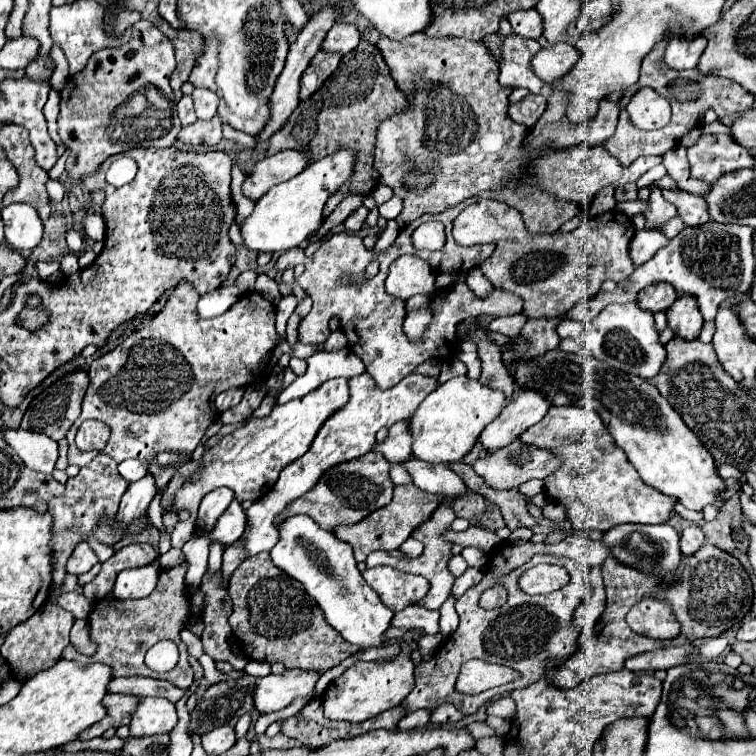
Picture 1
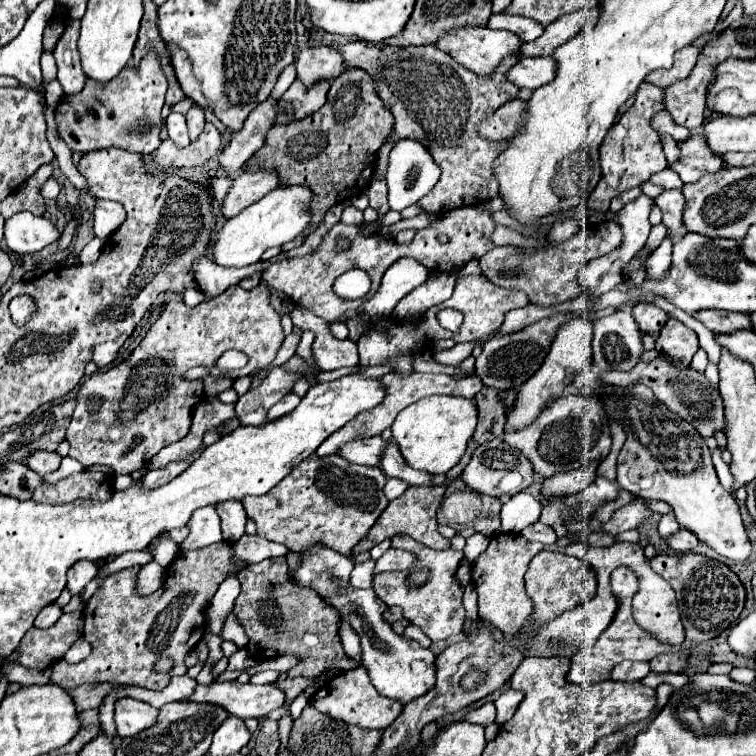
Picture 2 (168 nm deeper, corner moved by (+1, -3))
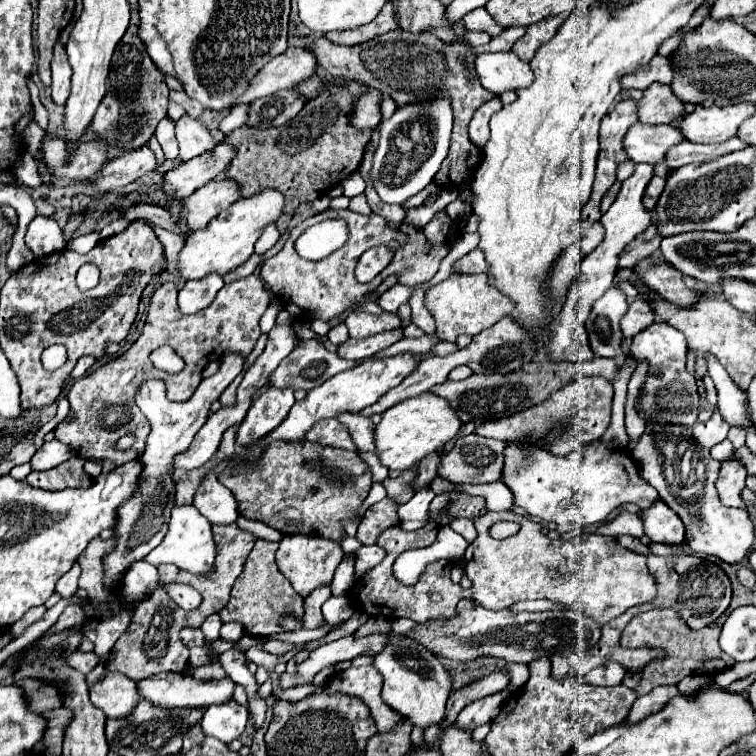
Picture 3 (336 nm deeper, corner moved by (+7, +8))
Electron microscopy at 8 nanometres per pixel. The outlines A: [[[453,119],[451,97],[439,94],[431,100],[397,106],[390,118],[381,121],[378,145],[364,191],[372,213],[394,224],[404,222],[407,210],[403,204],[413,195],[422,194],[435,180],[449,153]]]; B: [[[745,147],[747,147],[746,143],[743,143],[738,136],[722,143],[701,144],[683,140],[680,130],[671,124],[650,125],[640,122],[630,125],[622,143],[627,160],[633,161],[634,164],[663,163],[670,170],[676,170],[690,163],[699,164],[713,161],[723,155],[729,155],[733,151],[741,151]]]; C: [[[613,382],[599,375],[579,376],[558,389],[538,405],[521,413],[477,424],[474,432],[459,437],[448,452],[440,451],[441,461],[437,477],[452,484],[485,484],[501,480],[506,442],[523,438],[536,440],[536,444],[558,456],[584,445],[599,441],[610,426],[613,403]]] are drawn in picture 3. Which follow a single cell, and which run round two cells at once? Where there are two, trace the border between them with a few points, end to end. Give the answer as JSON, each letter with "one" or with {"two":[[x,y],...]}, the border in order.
{"A":{"two":[[369,180],[376,194],[384,202],[402,206]]},"B":{"two":[[682,140],[674,144],[665,153],[664,162]]},"C":{"two":[[473,433],[501,439],[505,442]]}}

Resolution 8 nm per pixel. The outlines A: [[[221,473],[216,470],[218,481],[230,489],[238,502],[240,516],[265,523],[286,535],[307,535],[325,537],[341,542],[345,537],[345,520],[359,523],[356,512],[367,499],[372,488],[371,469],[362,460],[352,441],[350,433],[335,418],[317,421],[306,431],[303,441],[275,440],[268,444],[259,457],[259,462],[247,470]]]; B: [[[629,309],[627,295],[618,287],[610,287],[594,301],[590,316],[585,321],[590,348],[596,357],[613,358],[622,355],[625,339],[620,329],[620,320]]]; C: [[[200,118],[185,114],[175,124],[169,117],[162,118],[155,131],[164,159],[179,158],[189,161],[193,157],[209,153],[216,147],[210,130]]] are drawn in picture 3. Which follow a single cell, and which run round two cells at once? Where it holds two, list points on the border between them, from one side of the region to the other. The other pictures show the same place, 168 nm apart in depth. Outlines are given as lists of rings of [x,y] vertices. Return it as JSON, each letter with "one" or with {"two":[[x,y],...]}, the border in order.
{"A":{"two":[[304,440],[330,446],[356,450]]},"B":"one","C":{"two":[[175,124],[174,136],[178,147],[178,157]]}}

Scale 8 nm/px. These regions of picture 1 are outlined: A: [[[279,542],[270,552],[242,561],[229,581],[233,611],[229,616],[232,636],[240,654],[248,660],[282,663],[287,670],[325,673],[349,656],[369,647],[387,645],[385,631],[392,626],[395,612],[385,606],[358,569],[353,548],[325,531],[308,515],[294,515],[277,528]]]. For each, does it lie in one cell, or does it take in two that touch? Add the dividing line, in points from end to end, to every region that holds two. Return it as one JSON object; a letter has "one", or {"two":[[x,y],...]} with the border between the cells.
{"A":{"two":[[270,552],[271,561],[295,579],[314,598],[324,618],[348,642],[363,649]]}}

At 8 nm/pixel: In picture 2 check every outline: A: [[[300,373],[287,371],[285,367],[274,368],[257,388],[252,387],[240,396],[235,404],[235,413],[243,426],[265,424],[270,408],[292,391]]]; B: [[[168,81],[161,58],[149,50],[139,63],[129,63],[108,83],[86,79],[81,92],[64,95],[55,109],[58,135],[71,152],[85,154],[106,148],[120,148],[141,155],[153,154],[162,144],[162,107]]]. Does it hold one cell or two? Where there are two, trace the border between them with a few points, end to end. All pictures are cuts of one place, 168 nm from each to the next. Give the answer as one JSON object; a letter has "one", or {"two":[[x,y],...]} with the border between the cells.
{"A":"one","B":"one"}

